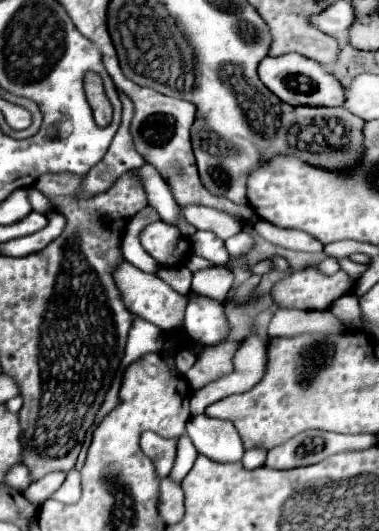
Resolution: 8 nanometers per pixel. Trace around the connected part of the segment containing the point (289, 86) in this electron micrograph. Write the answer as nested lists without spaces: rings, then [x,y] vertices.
[[[284,54],[284,56],[266,56],[258,66],[258,76],[262,84],[272,90],[282,102],[292,106],[342,106],[344,88],[340,82],[322,70],[322,66],[302,54]]]

